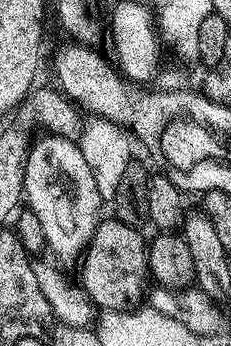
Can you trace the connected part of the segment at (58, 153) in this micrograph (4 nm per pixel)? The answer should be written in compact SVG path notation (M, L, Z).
M47 133L42 137L44 139L36 138L32 142L23 167L25 203L41 220L47 251L63 263L74 259L76 262L91 244L101 218L97 181L93 181L93 169L89 169L89 161L85 161L76 140L68 139L63 133Z

